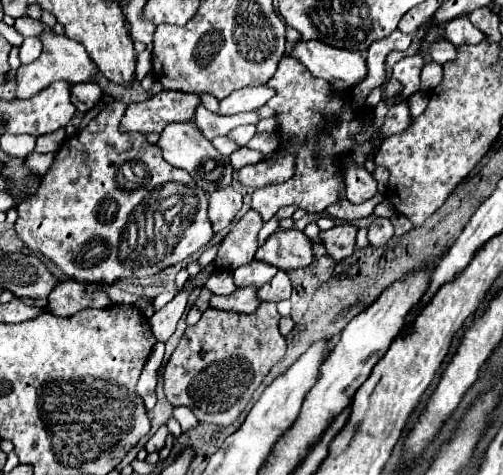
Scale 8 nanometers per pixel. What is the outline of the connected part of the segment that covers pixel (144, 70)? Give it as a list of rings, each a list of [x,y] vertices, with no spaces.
[[[144,50],[136,61],[136,79],[140,82],[152,68],[152,54]]]

